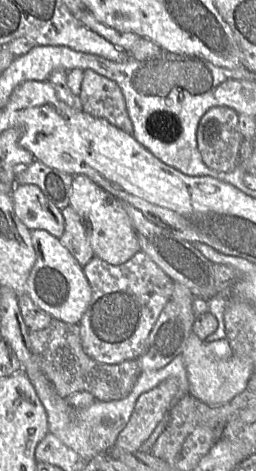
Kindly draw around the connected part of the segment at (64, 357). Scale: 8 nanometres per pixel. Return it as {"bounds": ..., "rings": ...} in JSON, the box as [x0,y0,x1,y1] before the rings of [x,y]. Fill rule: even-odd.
{"bounds":[29,318,141,402],"rings":[[[52,318],[46,328],[30,331],[29,340],[40,370],[63,399],[78,392],[87,392],[101,402],[120,400],[130,394],[141,375],[137,359],[113,365],[91,359],[83,350],[78,324],[67,324]]]}

